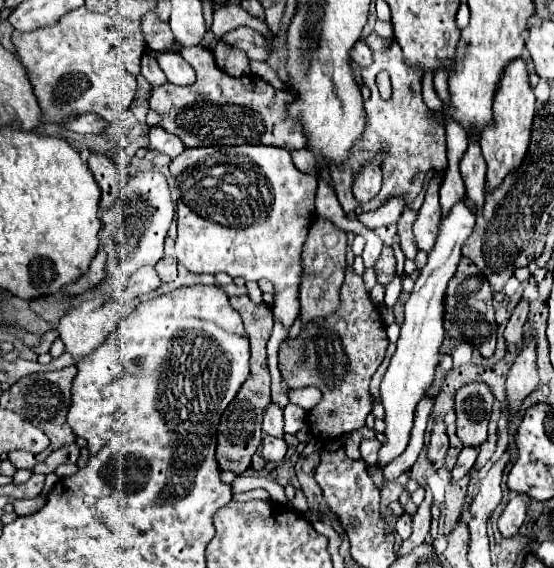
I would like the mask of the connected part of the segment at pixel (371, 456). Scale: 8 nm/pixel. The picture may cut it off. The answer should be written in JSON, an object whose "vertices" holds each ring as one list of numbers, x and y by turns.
{"vertices":[[362,439,360,441,360,453,362,453,362,459,366,461,366,465,370,465,370,467,378,465,380,447,382,447,382,443,378,439]]}

